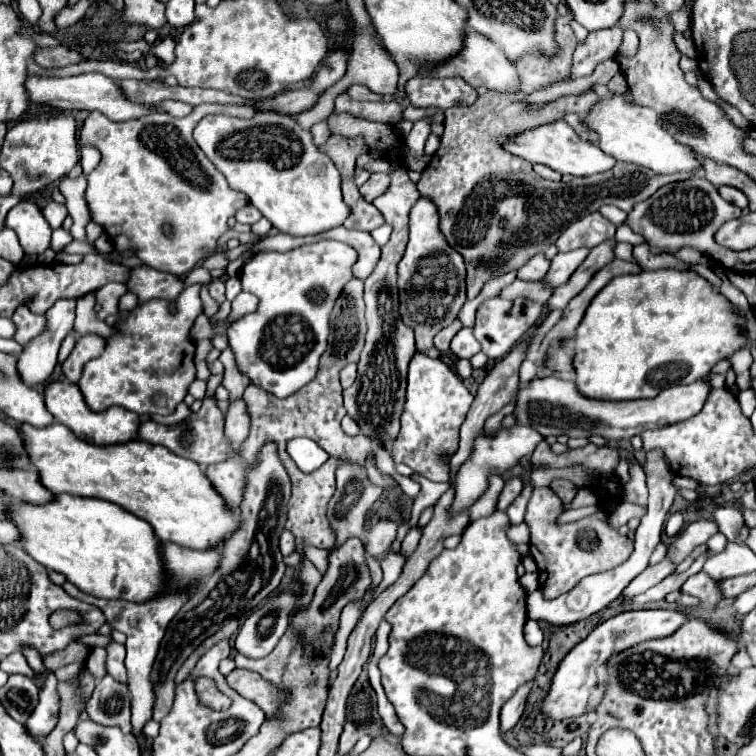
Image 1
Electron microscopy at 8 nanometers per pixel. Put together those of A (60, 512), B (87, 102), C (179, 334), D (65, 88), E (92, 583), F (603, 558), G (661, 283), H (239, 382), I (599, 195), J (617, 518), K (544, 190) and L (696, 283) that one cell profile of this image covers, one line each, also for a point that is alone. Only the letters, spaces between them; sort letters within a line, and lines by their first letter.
A E
B D
C
F
G L
H
I K
J

